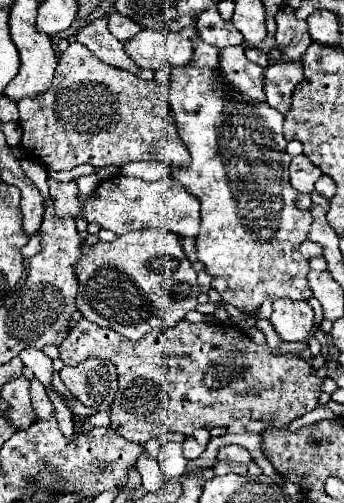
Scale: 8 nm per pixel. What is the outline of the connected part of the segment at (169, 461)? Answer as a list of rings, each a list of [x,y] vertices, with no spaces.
[[[165,443],[163,449],[157,457],[158,465],[161,465],[165,477],[179,477],[183,475],[185,467],[187,467],[187,459],[181,455],[181,443]]]

